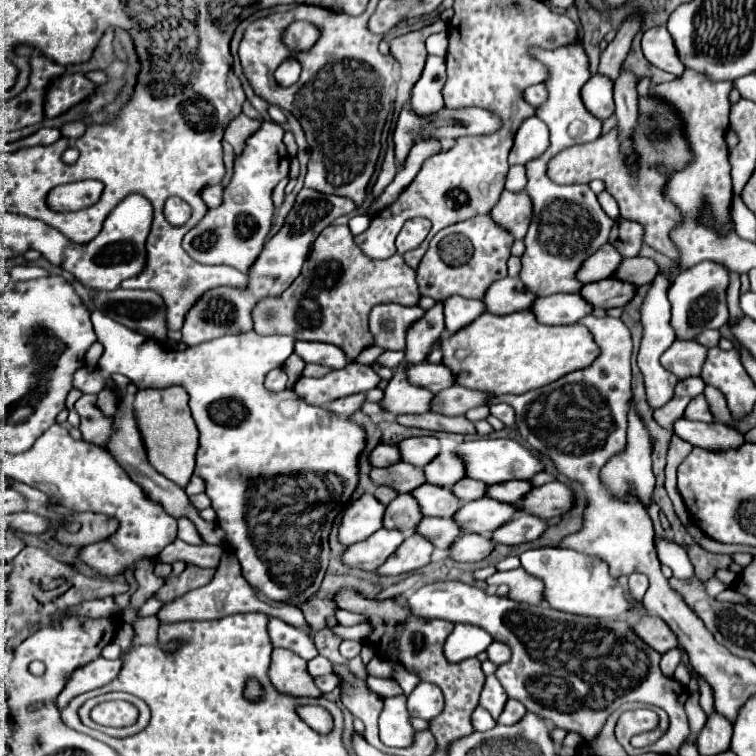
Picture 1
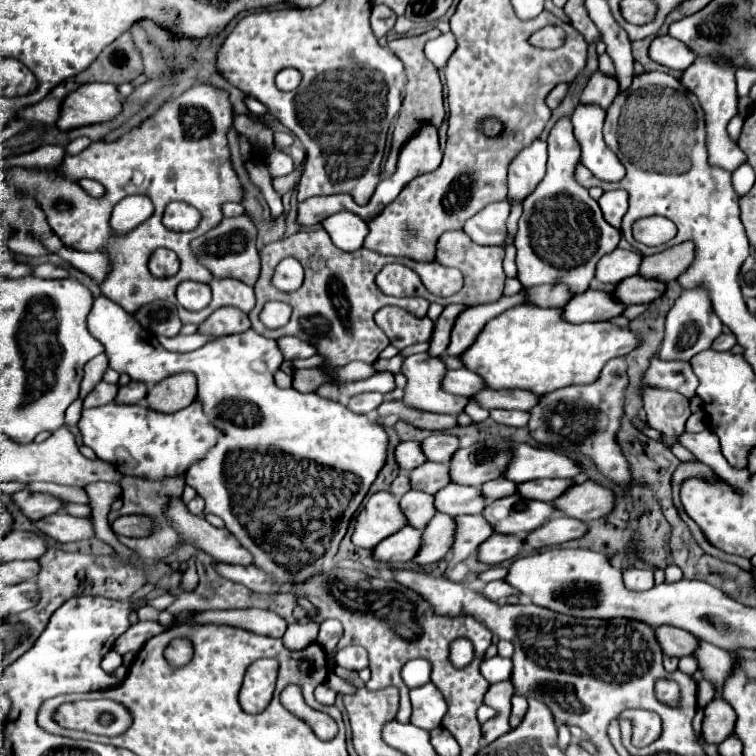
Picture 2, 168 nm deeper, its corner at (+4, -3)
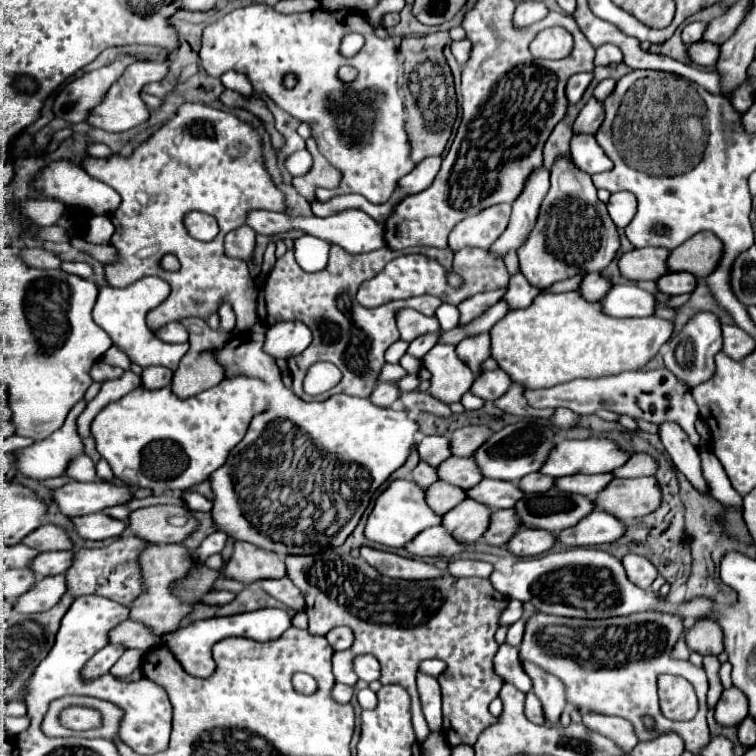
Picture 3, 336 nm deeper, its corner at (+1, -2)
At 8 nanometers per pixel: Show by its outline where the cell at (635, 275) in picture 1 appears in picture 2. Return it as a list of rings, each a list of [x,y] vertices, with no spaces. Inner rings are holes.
[[[682,242],[660,254],[646,256],[642,260],[640,274],[656,280],[664,280],[664,282],[676,280],[680,274],[684,274],[692,266],[694,252],[696,252],[696,246],[692,242]]]

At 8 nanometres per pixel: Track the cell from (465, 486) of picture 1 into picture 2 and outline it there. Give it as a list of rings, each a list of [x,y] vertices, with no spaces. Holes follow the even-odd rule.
[[[498,478],[498,480],[490,480],[482,486],[482,492],[486,498],[490,500],[496,500],[496,498],[504,498],[504,496],[512,496],[516,494],[516,484],[504,480],[504,478]]]

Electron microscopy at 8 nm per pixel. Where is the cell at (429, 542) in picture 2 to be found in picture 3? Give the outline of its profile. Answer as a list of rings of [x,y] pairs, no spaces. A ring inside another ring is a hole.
[[[465,499],[457,507],[447,511],[441,519],[443,519],[443,527],[453,535],[453,539],[465,545],[473,545],[481,539],[483,531],[487,529],[489,515],[491,515],[489,507]]]

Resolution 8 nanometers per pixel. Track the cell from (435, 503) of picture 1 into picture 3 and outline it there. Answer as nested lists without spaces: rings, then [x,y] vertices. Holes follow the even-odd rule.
[[[483,479],[465,493],[469,499],[487,505],[489,509],[509,509],[523,495],[515,483],[495,481],[495,479]]]

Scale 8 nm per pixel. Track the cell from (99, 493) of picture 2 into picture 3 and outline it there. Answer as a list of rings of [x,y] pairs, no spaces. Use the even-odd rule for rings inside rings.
[[[79,455],[75,461],[71,461],[67,475],[75,481],[89,481],[89,483],[99,481],[99,477],[95,473],[95,463],[87,455]]]

